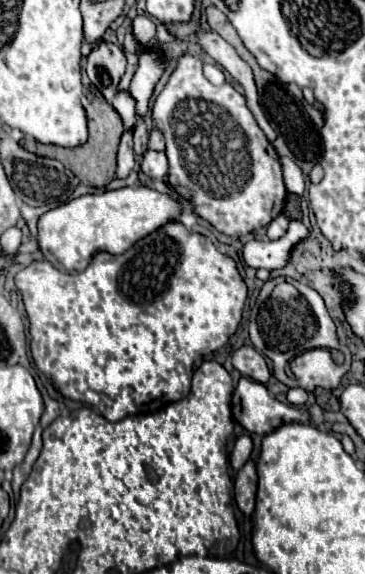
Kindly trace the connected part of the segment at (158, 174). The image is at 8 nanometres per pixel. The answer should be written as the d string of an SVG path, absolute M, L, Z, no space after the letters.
M149 149L145 155L143 155L143 161L141 161L141 171L151 177L151 179L165 179L167 175L167 155L165 151L153 151Z

